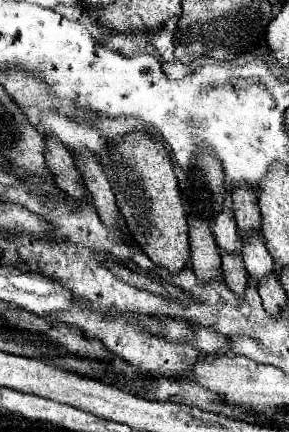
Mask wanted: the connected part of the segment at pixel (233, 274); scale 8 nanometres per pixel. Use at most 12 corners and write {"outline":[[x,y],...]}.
{"outline":[[222,253],[228,289],[242,295],[248,273],[238,253]]}

